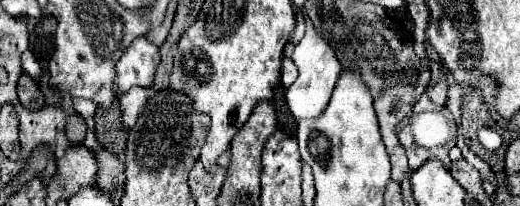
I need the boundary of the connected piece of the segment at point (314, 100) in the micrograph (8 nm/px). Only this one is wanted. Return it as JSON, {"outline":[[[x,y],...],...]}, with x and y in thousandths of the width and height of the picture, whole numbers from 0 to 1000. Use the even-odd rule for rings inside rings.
{"outline":[[[588,92],[588,160],[585,160],[581,199],[569,209],[565,257],[562,257],[562,296],[573,325],[573,383],[550,442],[554,529],[562,539],[562,558],[569,578],[612,568],[627,529],[627,500],[635,490],[635,461],[638,461],[638,432],[646,413],[646,383],[650,383],[650,354],[654,354],[658,316],[646,286],[646,257],[635,228],[635,209],[608,160],[596,92]]]}

